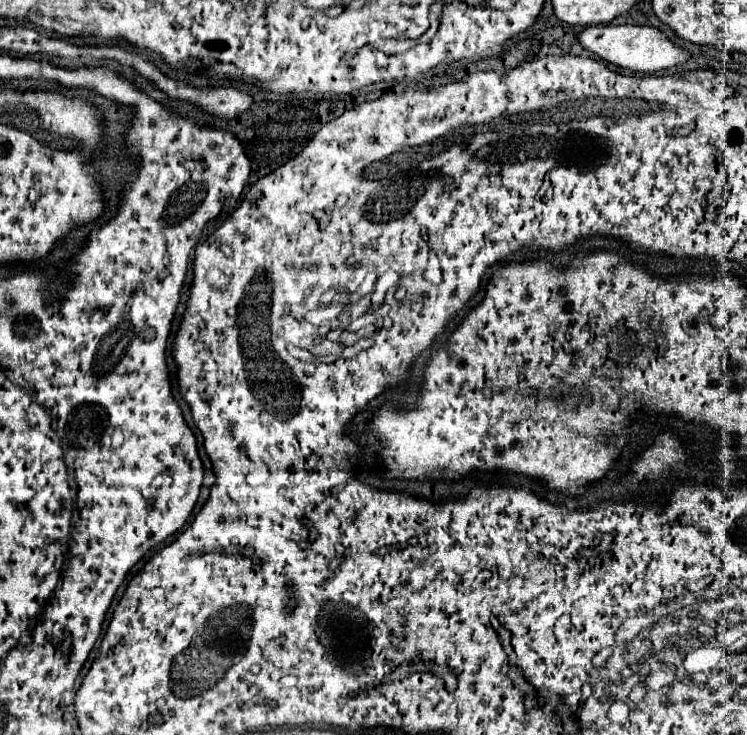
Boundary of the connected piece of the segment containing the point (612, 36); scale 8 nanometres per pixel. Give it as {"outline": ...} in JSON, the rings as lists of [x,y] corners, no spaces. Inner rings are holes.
{"outline":[[[587,26],[583,32],[579,32],[577,40],[585,50],[593,52],[601,60],[633,72],[657,72],[689,58],[689,54],[677,44],[669,42],[661,30],[649,26]]]}

